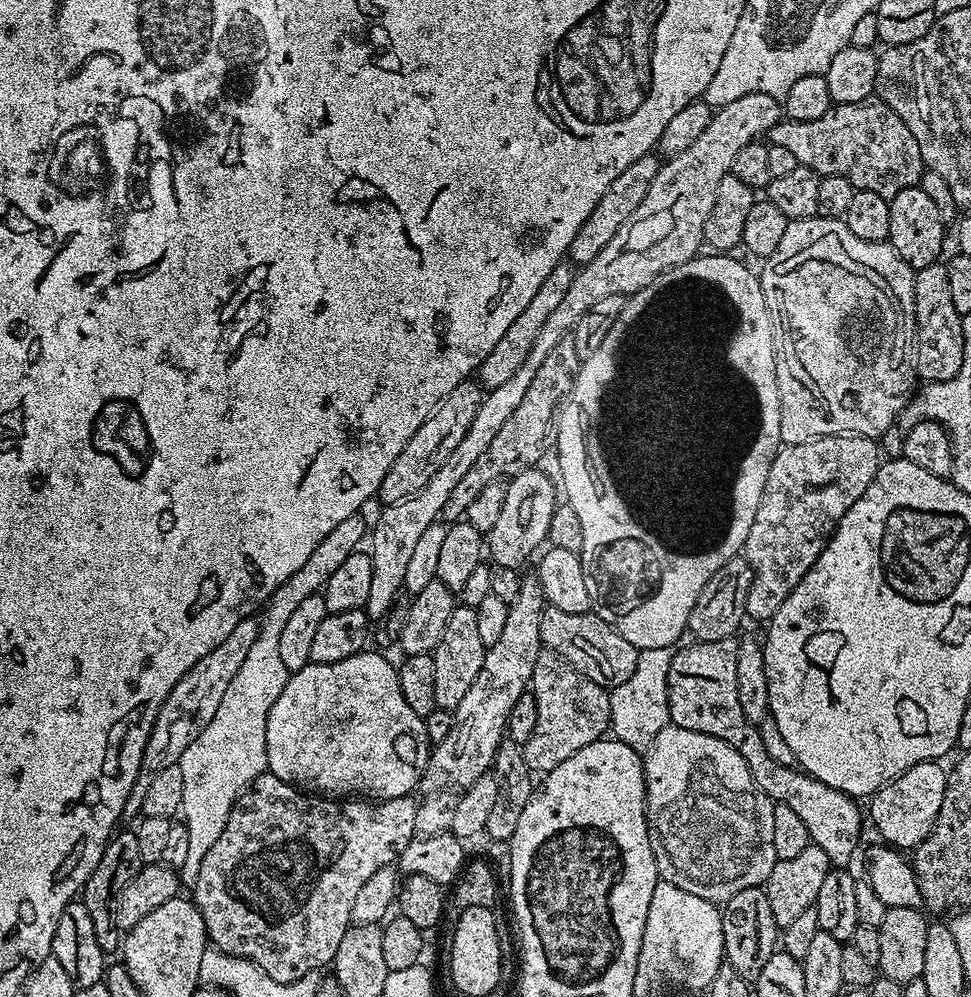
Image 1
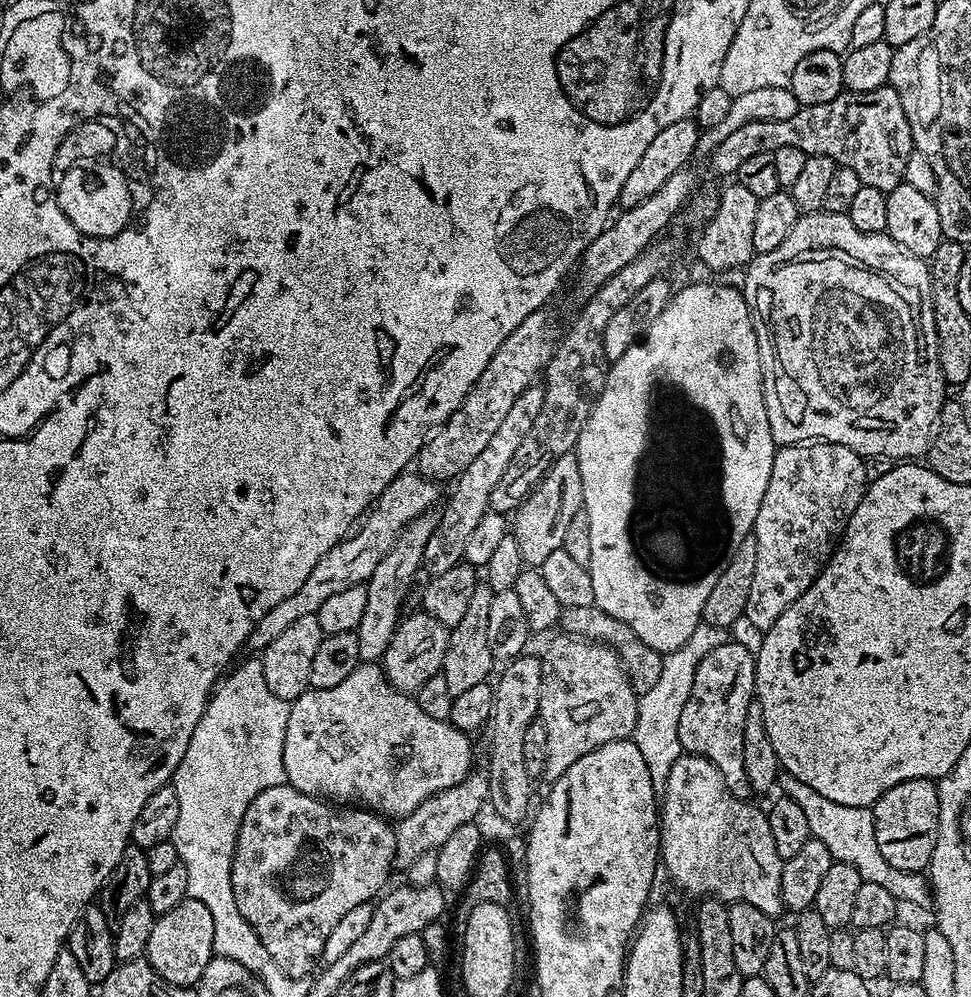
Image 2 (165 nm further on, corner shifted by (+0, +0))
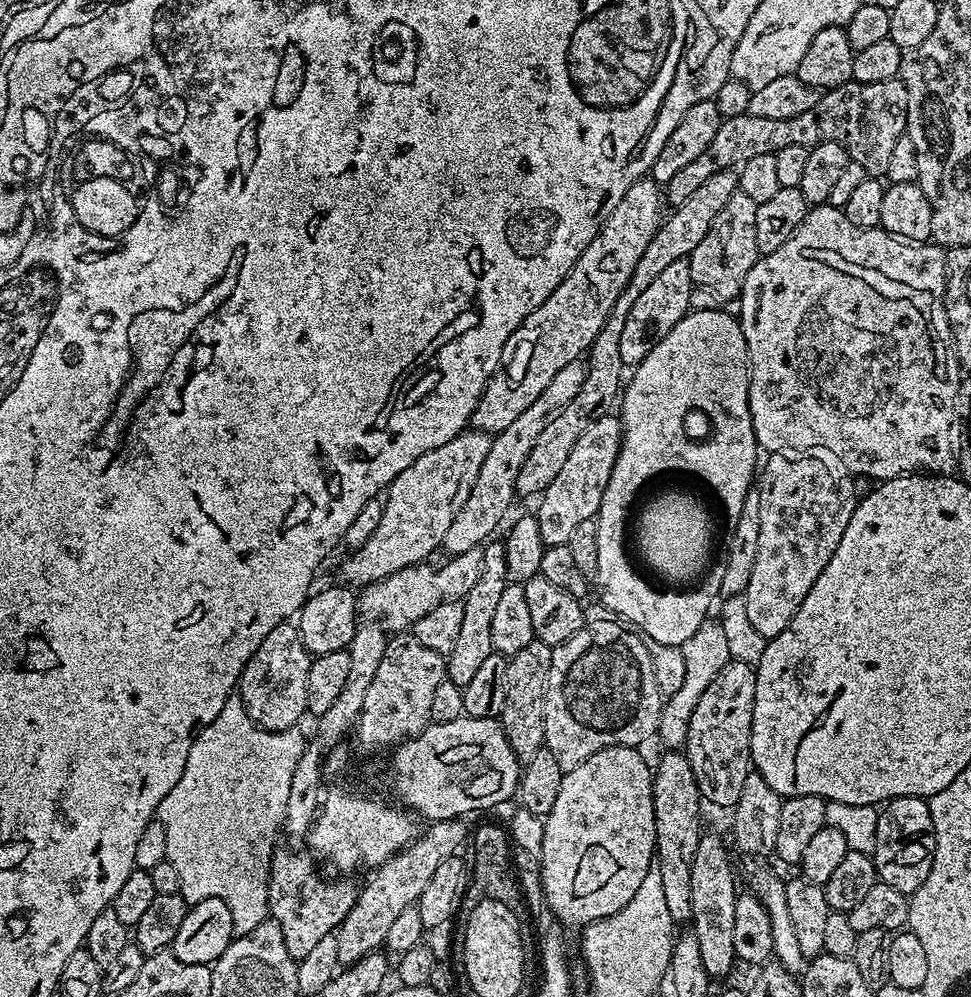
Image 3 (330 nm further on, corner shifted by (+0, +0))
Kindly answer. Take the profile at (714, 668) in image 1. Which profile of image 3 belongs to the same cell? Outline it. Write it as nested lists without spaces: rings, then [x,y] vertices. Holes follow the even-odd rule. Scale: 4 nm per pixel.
[[[731,659],[717,677],[703,691],[690,717],[682,751],[687,756],[698,782],[698,790],[705,801],[720,808],[735,809],[742,798],[742,786],[753,771],[752,719],[756,669],[746,662]]]

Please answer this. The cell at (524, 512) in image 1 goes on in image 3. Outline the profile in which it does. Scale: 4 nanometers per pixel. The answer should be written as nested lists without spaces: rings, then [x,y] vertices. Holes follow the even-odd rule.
[[[616,414],[598,418],[598,422],[587,428],[582,438],[578,438],[574,450],[570,450],[570,458],[566,458],[562,470],[539,497],[540,505],[534,509],[545,545],[566,544],[574,534],[574,530],[582,526],[582,522],[593,519],[599,513],[602,496],[606,494],[623,441],[624,426]]]

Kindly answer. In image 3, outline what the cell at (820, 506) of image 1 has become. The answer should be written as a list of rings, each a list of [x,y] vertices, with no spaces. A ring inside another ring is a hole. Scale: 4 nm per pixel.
[[[787,448],[771,453],[767,459],[765,464],[763,461],[762,471],[758,476],[762,506],[762,526],[758,533],[758,562],[754,562],[754,574],[750,576],[743,596],[751,625],[769,641],[782,634],[786,626],[790,626],[790,618],[794,618],[806,594],[810,594],[810,586],[818,582],[818,574],[826,570],[826,562],[834,558],[834,550],[838,550],[838,542],[842,542],[842,534],[846,534],[846,526],[856,509],[858,495],[856,496],[857,481],[853,473],[848,471],[842,458],[838,458],[834,450]]]

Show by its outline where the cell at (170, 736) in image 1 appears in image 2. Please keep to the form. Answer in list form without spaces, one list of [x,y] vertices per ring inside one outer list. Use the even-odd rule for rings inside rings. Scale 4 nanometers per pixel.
[[[405,470],[396,476],[394,482],[390,482],[390,486],[382,490],[379,500],[375,501],[374,507],[363,517],[359,527],[347,538],[339,540],[333,548],[326,550],[326,554],[322,554],[318,566],[310,570],[310,578],[306,578],[306,582],[302,582],[302,586],[298,586],[298,590],[290,594],[290,598],[282,598],[278,606],[262,614],[256,629],[248,637],[247,647],[252,650],[267,648],[270,642],[274,642],[274,638],[278,638],[278,634],[282,634],[291,624],[298,622],[298,618],[315,616],[322,602],[326,602],[326,598],[339,594],[341,590],[347,590],[349,586],[367,584],[370,574],[374,574],[378,562],[386,558],[386,554],[394,546],[405,526],[435,506],[436,499],[440,496],[436,488],[439,488],[437,481],[427,480],[416,470]]]

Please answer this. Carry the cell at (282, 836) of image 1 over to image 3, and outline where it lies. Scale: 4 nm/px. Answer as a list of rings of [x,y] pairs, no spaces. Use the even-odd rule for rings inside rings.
[[[273,867],[268,883],[268,914],[282,930],[282,938],[286,938],[286,950],[290,950],[290,954],[297,962],[306,958],[306,954],[309,954],[322,938],[335,933],[346,914],[350,914],[350,906],[356,904],[357,885],[352,885],[348,878],[336,879],[340,880],[327,880],[312,868]]]

